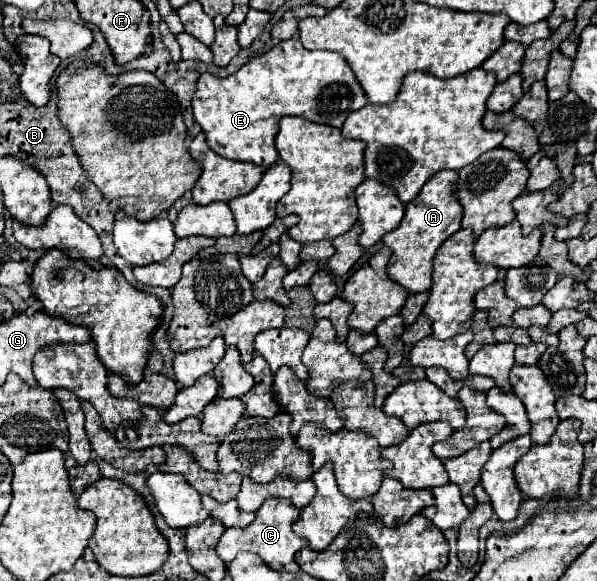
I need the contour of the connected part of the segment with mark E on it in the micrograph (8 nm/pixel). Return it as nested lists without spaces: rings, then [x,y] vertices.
[[[297,37],[275,45],[225,79],[203,73],[191,101],[195,121],[203,127],[207,143],[215,153],[265,169],[279,159],[275,135],[281,117],[299,115],[313,123],[341,127],[349,113],[367,103],[365,91],[339,53],[307,51]]]

